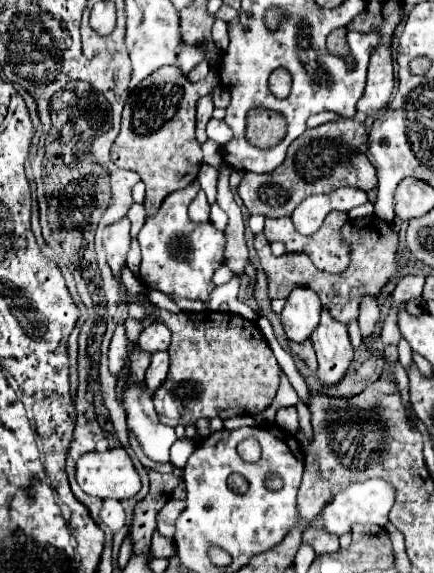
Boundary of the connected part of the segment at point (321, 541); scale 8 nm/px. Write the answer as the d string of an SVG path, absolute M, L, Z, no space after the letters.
M319 520L313 522L313 528L303 532L301 544L307 544L315 550L315 556L323 556L323 554L335 554L339 550L339 538L333 538L331 534L325 534L319 528Z

